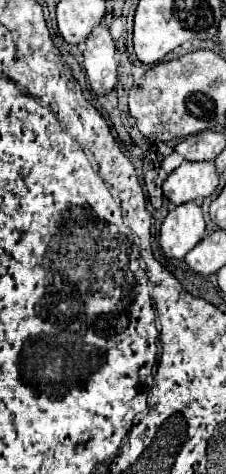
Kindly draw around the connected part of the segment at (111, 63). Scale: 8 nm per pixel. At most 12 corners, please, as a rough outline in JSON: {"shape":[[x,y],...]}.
{"shape":[[105,26],[85,40],[83,66],[95,94],[117,84],[115,44]]}

